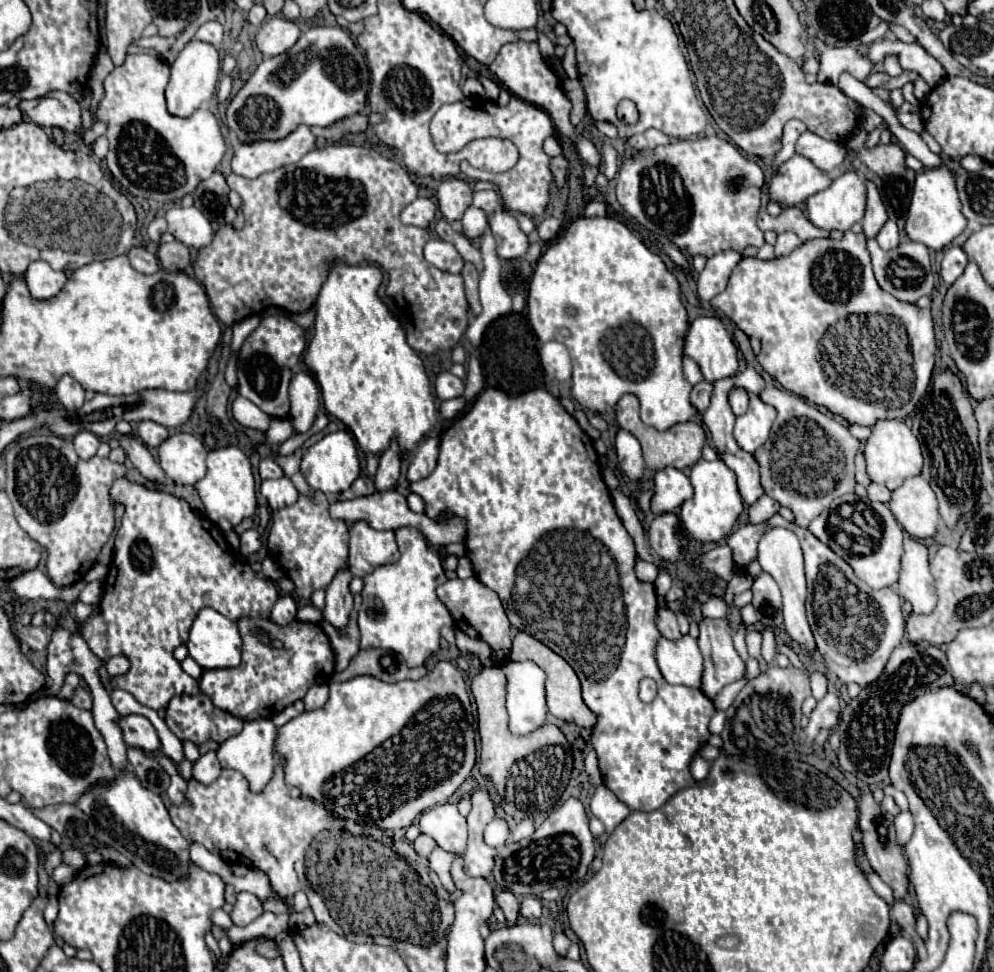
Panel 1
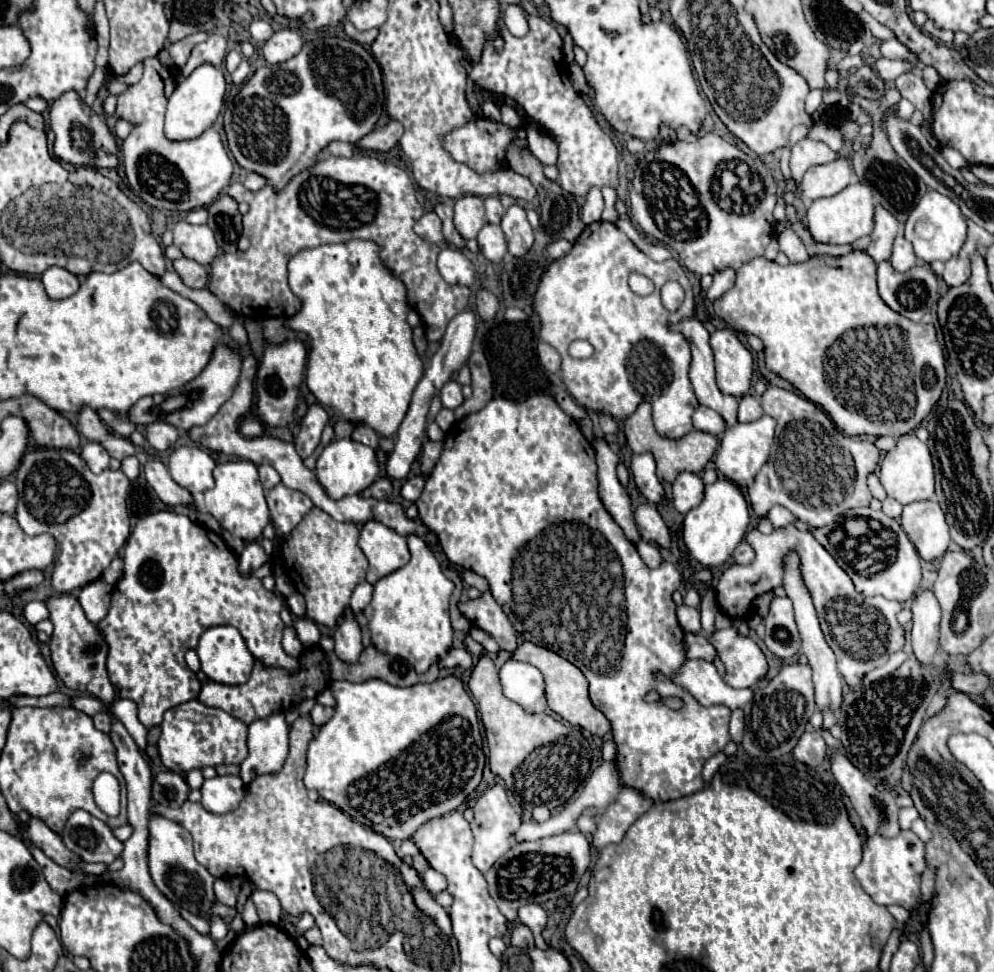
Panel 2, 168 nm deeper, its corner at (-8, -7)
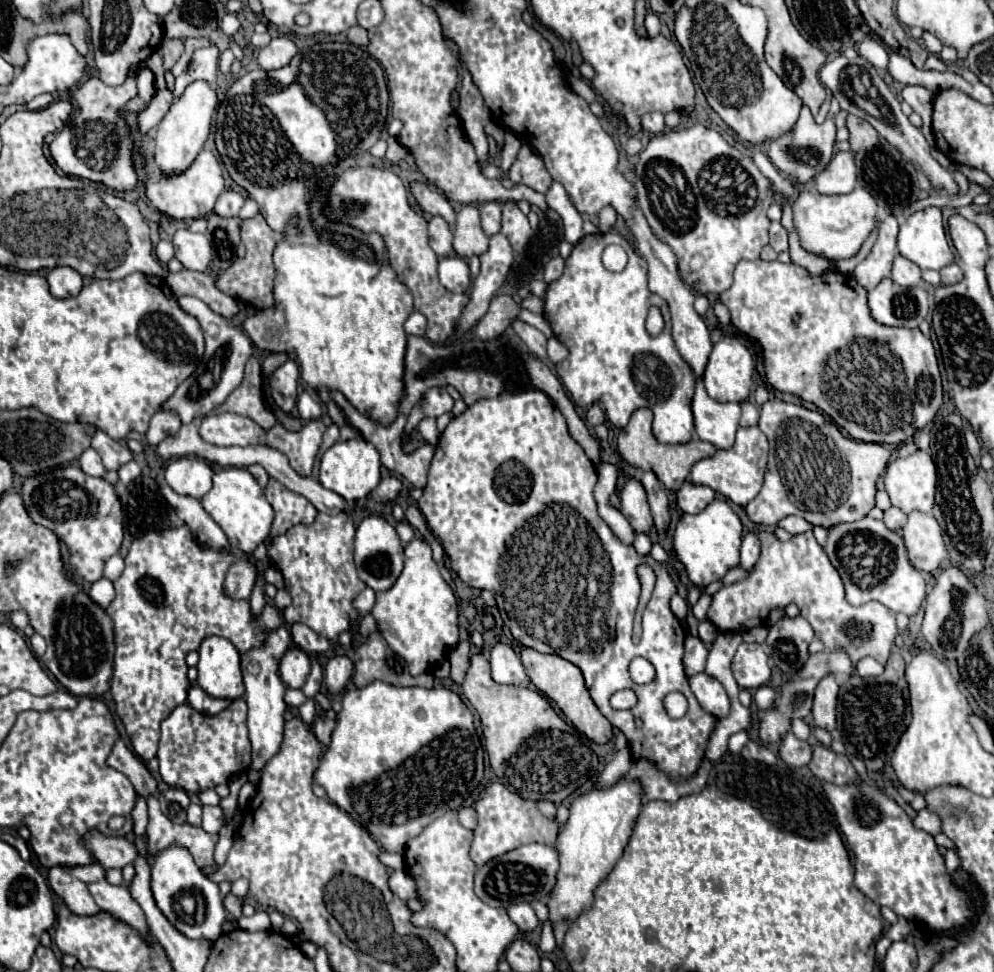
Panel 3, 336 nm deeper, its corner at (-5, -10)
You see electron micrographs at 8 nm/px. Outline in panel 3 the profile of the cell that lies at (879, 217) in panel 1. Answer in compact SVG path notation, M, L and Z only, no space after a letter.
M893 216L881 220L875 246L871 248L869 256L853 270L851 276L867 290L873 290L883 278L889 276L893 258L897 256L897 230L899 226Z

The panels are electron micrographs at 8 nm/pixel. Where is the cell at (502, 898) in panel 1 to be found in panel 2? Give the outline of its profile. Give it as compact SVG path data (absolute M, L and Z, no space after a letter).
M516 925L514 931L512 931L510 943L512 943L514 947L520 947L520 949L524 949L524 947L530 949L530 947L534 947L532 931L528 931L528 927L524 927L524 925Z

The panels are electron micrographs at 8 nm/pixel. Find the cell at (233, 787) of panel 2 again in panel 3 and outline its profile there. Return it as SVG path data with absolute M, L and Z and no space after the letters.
M203 806L203 830L215 834L221 830L221 826L225 824L225 816L223 816L223 808L221 806Z

